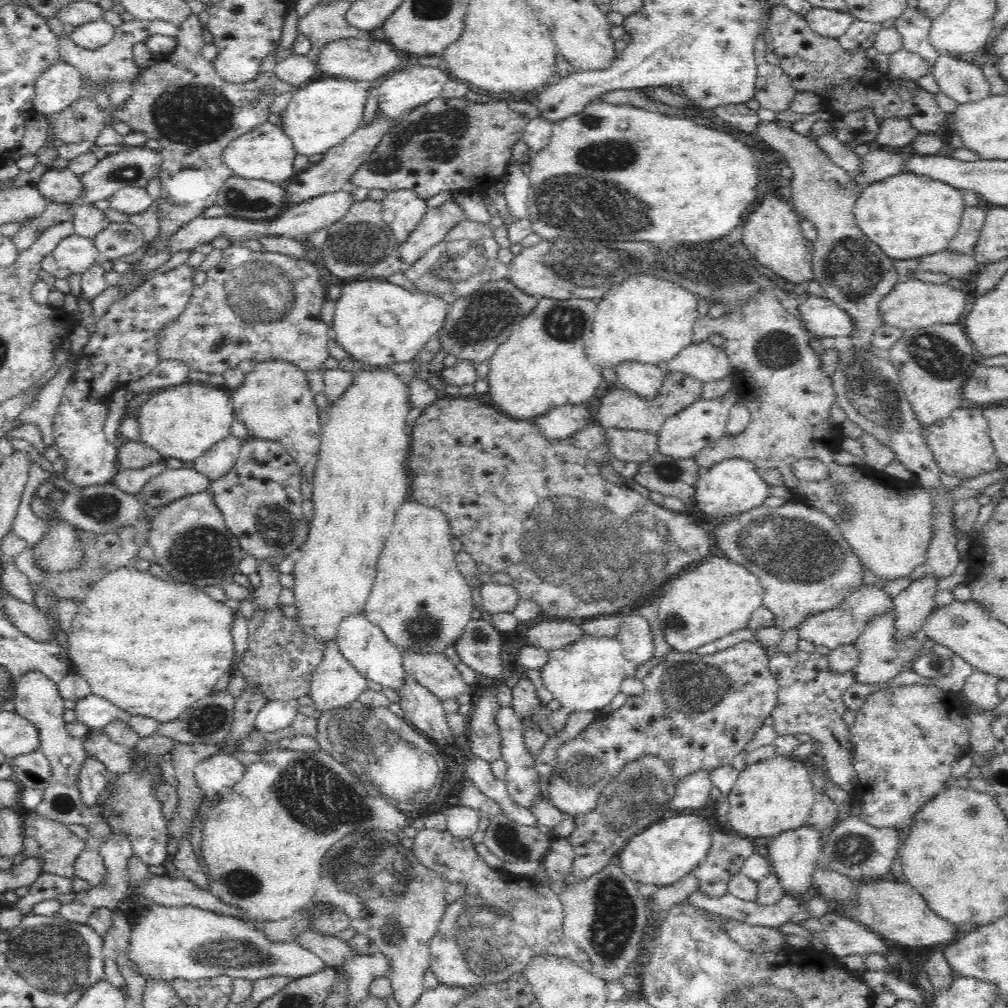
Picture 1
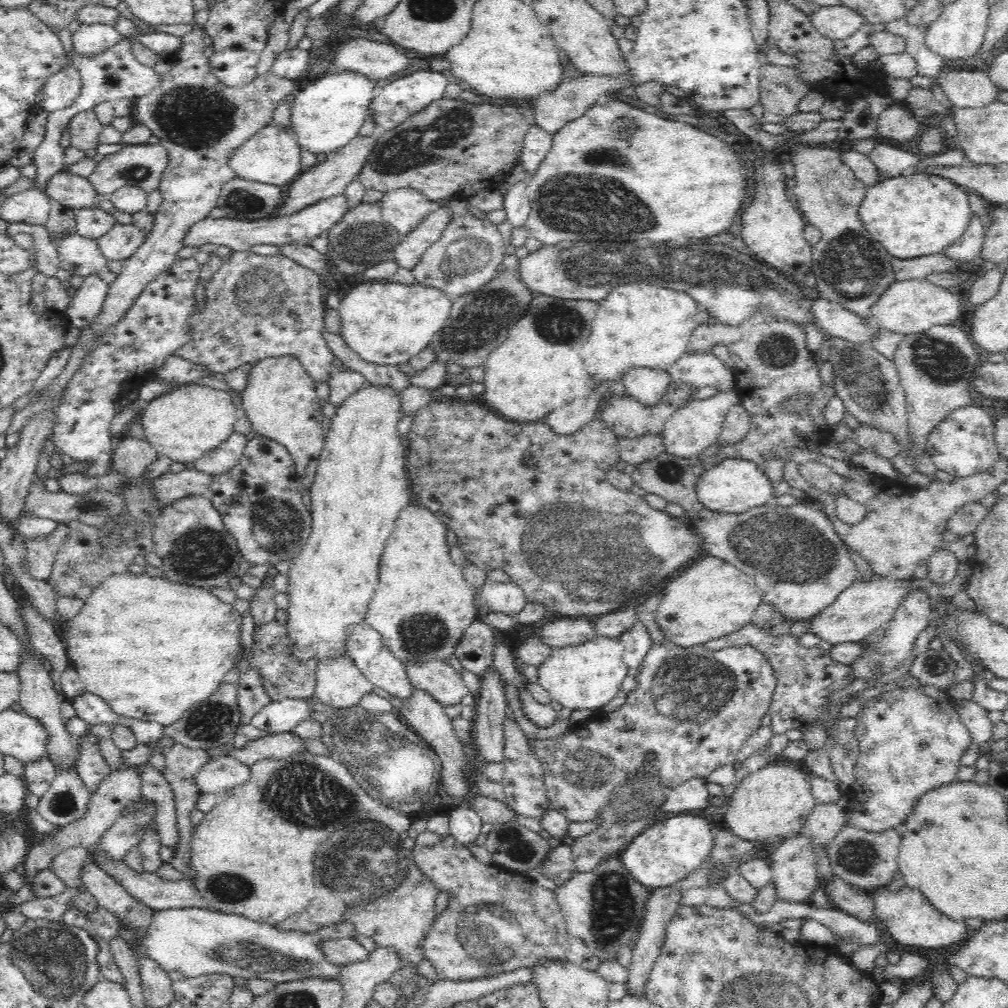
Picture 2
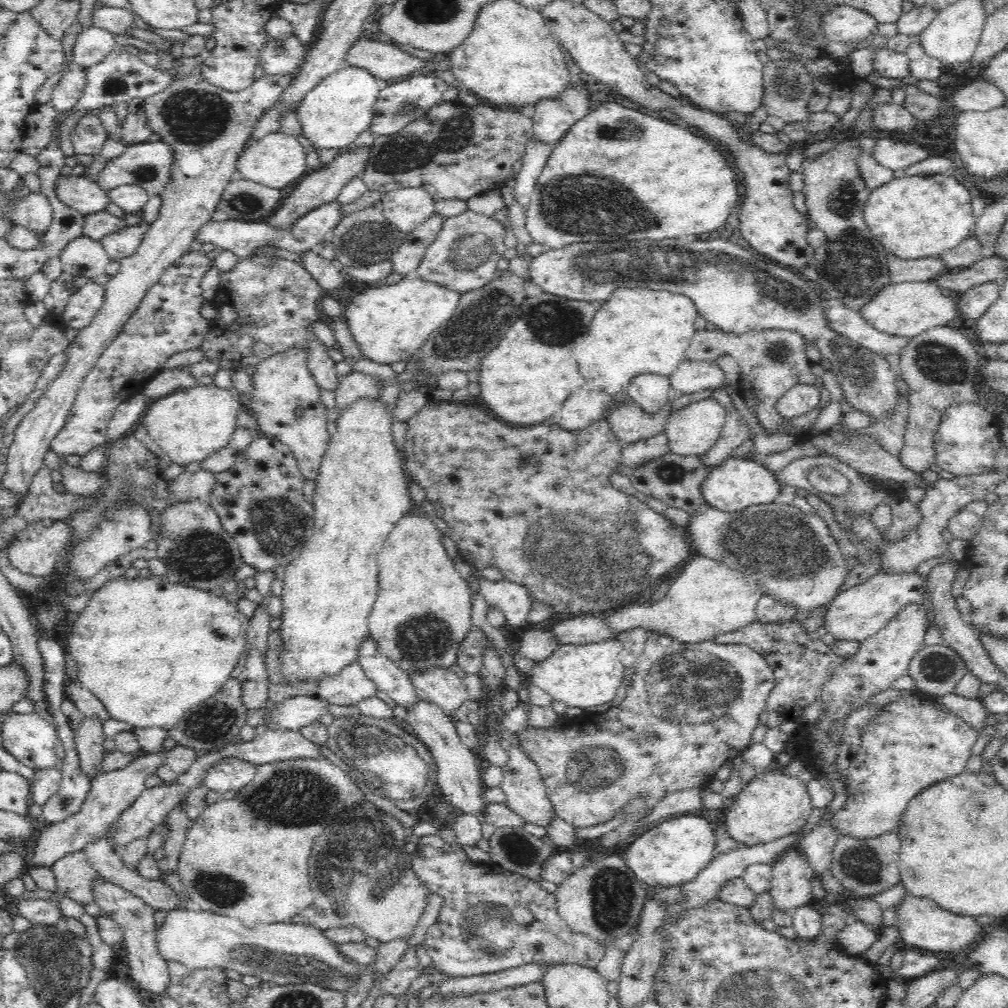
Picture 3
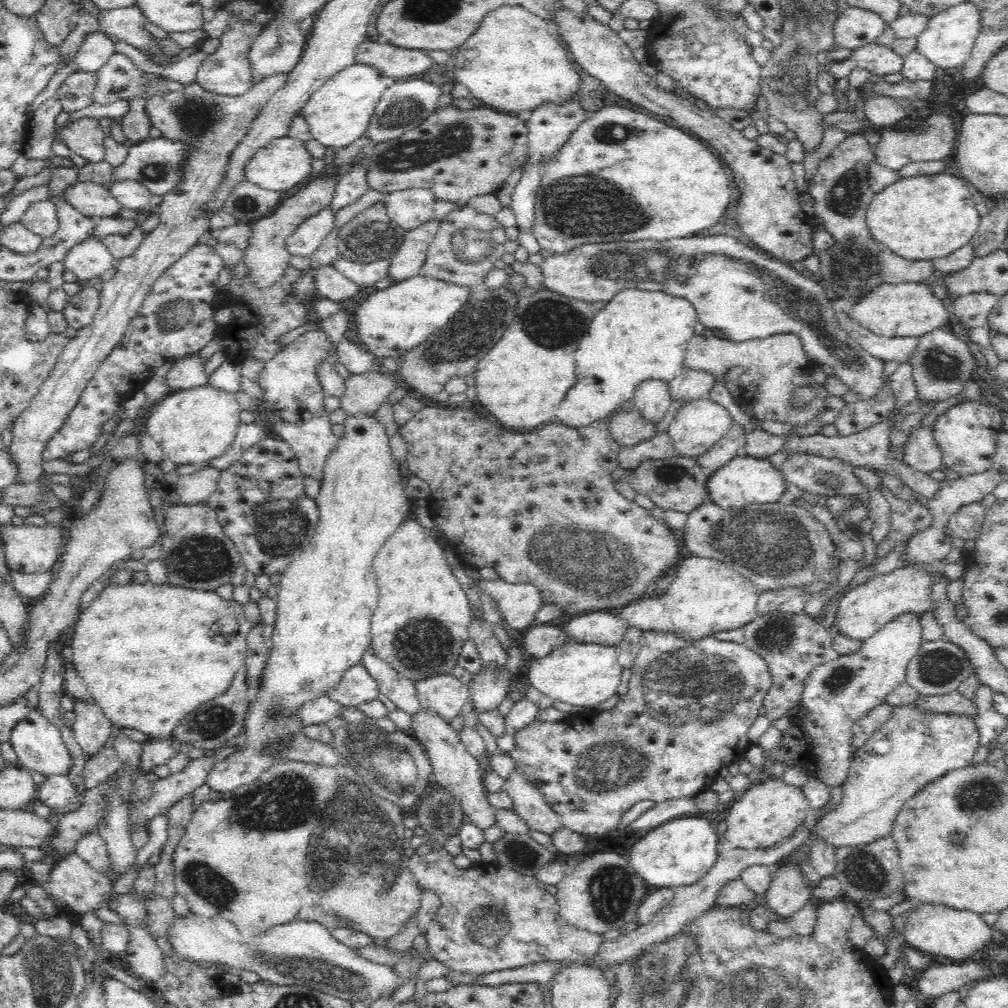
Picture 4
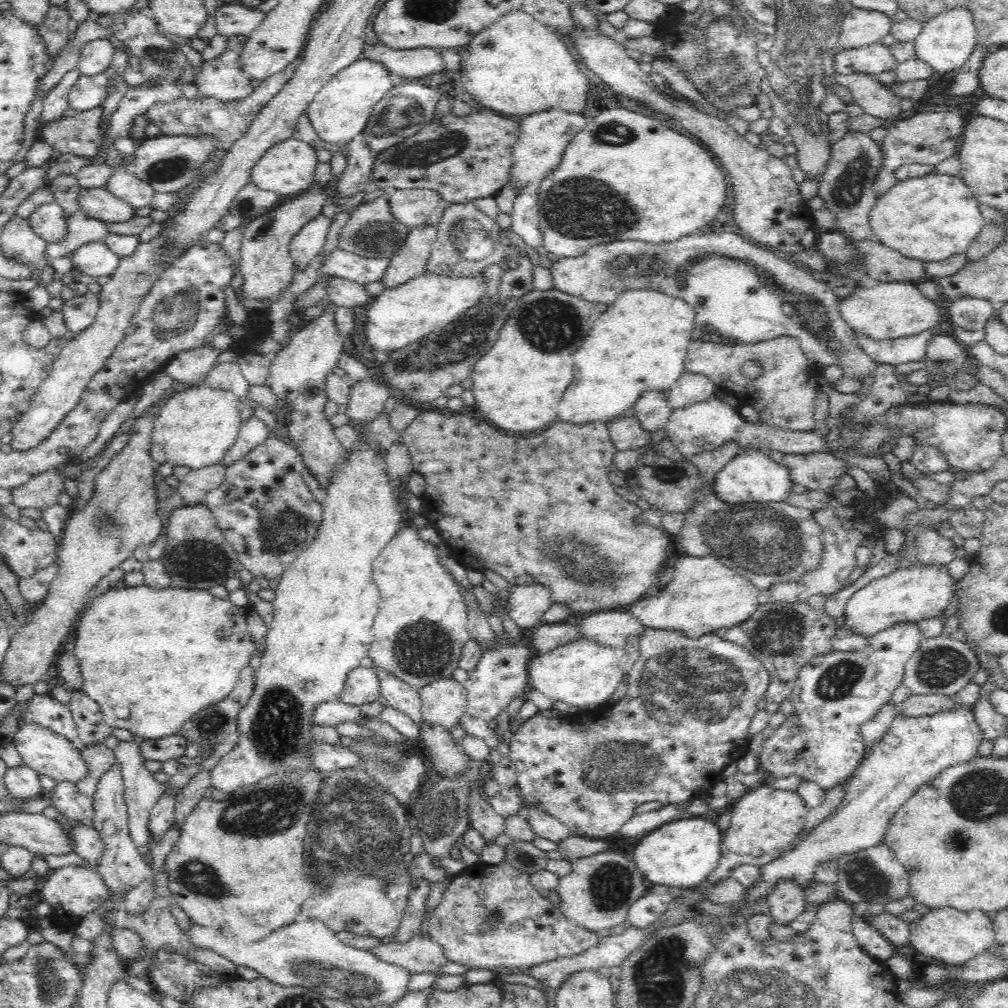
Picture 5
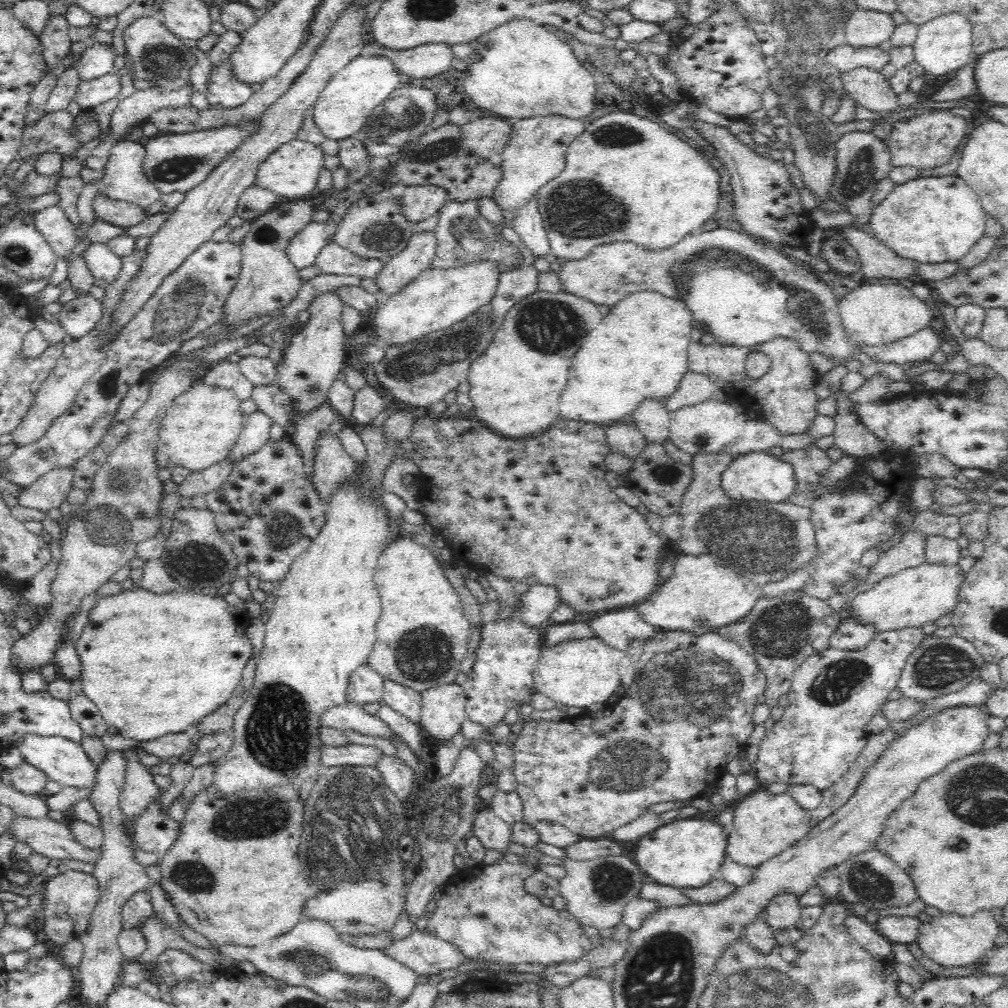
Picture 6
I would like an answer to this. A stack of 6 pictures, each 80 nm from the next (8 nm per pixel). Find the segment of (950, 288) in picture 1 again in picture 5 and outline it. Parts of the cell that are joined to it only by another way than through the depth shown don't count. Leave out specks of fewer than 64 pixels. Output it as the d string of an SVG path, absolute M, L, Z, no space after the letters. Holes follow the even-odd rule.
M879 282L872 288L859 288L857 291L842 294L839 311L855 334L862 334L878 341L894 340L946 327L942 309L936 305L934 300L924 297L918 286L912 283Z

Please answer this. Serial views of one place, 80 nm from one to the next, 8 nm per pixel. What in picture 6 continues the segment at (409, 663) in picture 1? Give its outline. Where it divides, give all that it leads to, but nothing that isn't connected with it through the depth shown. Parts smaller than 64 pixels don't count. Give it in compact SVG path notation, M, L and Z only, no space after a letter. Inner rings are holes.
M442 684L421 693L423 703L419 725L425 735L439 740L454 738L466 720L464 686Z

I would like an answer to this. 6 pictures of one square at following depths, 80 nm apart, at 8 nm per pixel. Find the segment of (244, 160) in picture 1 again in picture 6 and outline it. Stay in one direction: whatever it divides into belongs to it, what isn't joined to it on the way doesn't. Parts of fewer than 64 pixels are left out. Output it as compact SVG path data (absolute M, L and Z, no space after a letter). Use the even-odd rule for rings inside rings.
M292 140L278 151L272 152L261 164L257 173L257 186L278 194L282 200L296 200L317 195L317 184L320 172L324 170L324 152L320 145L304 140Z

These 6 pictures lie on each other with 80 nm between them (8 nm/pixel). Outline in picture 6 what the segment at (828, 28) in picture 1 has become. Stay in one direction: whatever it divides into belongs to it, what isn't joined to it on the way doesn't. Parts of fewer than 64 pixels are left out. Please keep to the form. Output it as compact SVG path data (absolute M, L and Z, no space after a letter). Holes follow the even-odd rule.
M856 9L845 25L845 43L851 47L875 47L888 40L896 26L890 13Z

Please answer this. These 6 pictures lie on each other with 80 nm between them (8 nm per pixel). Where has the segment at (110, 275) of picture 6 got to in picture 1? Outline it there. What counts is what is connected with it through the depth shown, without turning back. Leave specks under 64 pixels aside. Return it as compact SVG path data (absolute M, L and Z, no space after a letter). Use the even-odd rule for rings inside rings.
M70 234L53 250L54 259L60 268L67 268L72 274L84 274L99 258L98 249L91 238Z

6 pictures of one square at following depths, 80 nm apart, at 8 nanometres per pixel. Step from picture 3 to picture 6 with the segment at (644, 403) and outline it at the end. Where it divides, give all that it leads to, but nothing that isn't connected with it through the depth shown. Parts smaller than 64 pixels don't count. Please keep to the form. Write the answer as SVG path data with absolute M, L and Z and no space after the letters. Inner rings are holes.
M644 400L632 416L635 426L648 443L669 440L672 414L666 410L664 400Z

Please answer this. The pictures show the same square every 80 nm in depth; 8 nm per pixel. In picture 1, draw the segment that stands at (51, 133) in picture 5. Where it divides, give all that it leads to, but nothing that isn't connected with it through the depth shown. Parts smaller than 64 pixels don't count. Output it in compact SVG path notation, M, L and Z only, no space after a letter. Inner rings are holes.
M190 15L175 36L177 44L174 52L169 53L166 60L143 68L140 84L115 114L111 115L115 105L101 110L94 99L81 95L66 110L48 116L48 122L54 125L54 135L65 144L95 142L105 124L112 125L121 120L132 130L144 132L148 139L155 139L162 145L163 163L159 174L163 192L157 212L160 231L153 243L146 244L142 258L133 262L135 269L122 275L118 284L118 287L124 288L120 299L127 298L143 284L141 276L148 276L170 260L168 240L172 234L201 217L209 206L216 203L221 187L233 176L223 162L224 150L238 136L268 121L269 108L276 96L295 90L290 83L280 80L274 71L259 72L254 80L245 83L226 82L213 62L202 55L205 45L202 27L198 16Z

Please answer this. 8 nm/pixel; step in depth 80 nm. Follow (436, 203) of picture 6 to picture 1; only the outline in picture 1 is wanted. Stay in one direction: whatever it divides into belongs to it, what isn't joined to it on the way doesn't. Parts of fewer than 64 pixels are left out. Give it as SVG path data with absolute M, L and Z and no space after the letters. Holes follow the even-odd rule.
M410 190L388 191L382 202L382 217L396 241L404 242L429 210L427 200Z

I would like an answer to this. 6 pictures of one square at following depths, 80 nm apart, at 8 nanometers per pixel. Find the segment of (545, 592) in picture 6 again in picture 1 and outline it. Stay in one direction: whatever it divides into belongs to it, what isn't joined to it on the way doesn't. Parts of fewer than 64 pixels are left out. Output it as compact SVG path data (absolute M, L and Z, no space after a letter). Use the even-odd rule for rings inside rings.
M490 580L481 586L477 599L483 606L485 616L491 616L494 613L513 612L521 598L514 584L504 585Z

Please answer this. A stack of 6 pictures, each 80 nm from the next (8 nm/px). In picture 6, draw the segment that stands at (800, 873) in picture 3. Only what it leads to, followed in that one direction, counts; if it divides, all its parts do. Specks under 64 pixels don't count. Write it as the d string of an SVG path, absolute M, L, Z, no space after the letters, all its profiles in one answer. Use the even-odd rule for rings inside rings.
M778 894L776 897L762 914L762 918L775 933L795 927L802 911L800 898L795 894Z

